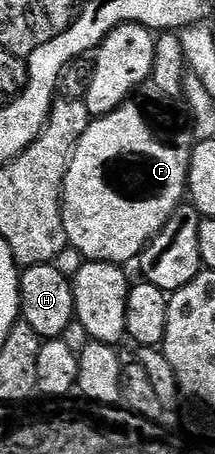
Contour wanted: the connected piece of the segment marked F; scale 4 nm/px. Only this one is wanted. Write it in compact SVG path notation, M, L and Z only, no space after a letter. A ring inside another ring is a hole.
M134 98L128 103L119 105L111 113L98 115L87 125L87 133L79 137L79 145L73 151L73 156L69 158L69 168L65 174L65 183L61 186L61 216L63 217L63 229L67 233L67 241L72 250L77 250L82 260L90 263L116 263L118 265L129 265L129 262L136 260L140 256L141 250L148 245L154 237L167 225L167 221L177 212L177 208L182 206L187 195L189 186L189 162L193 152L195 142L190 124L180 119L177 115L172 115L169 111L164 111L157 103L152 103L149 99Z

